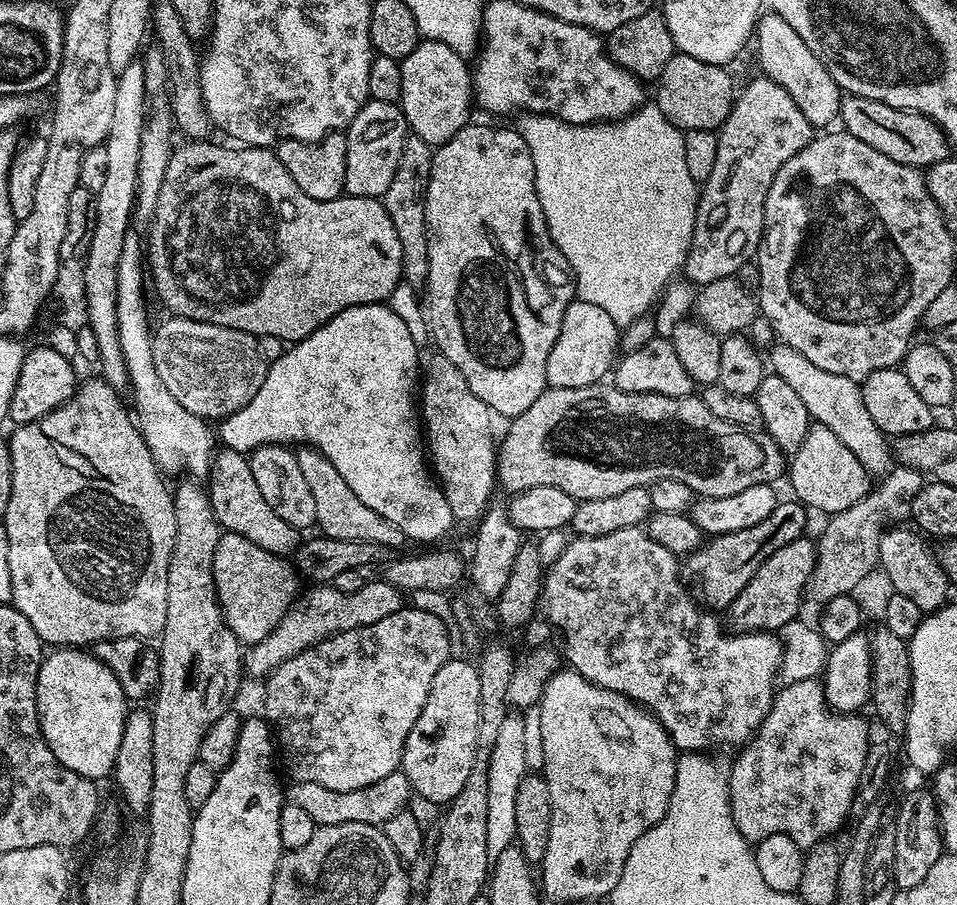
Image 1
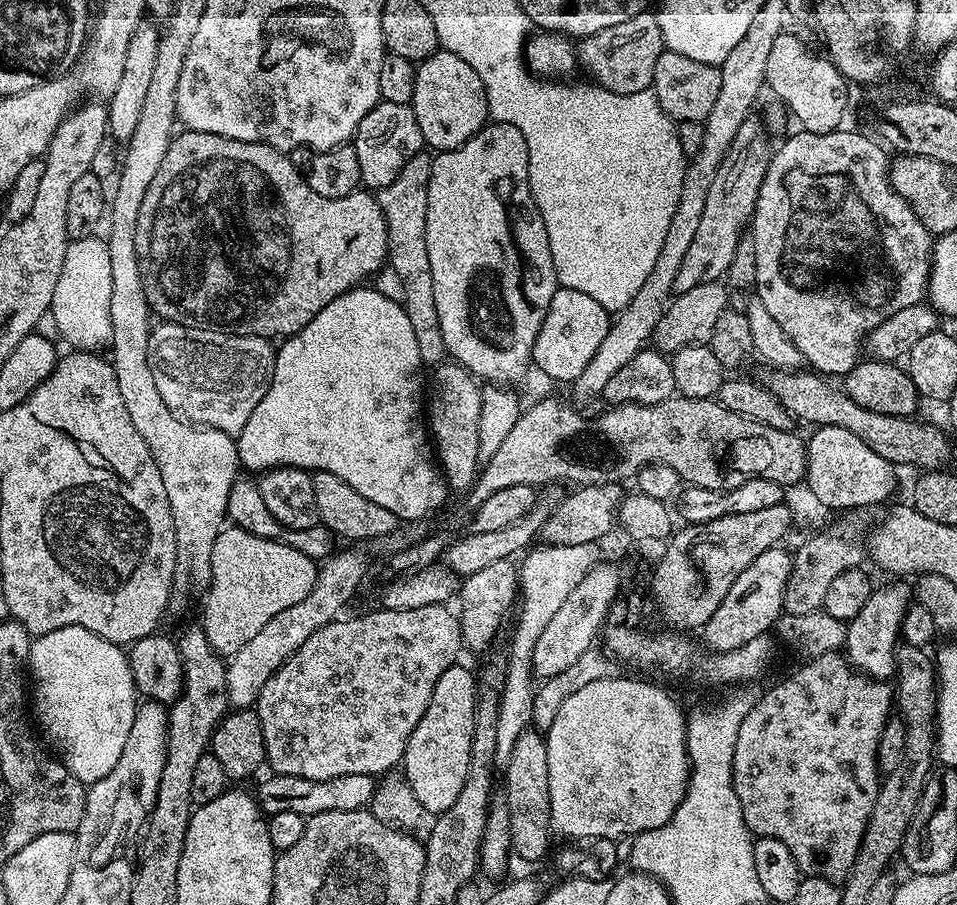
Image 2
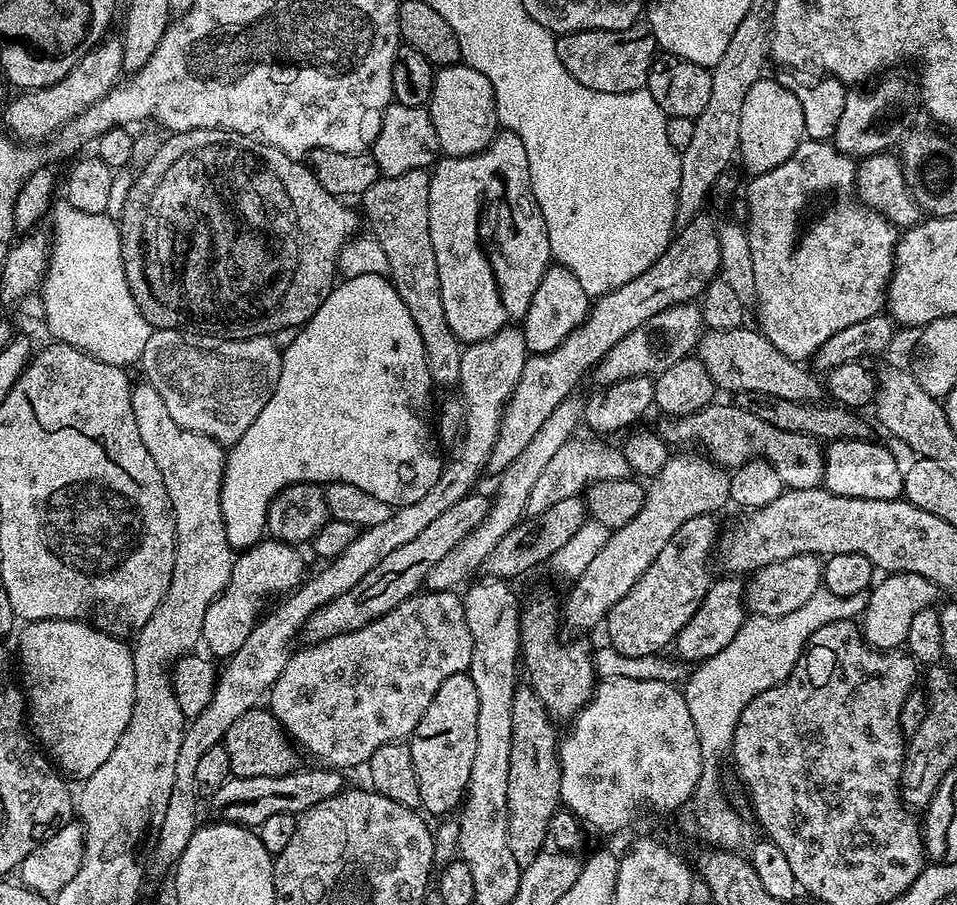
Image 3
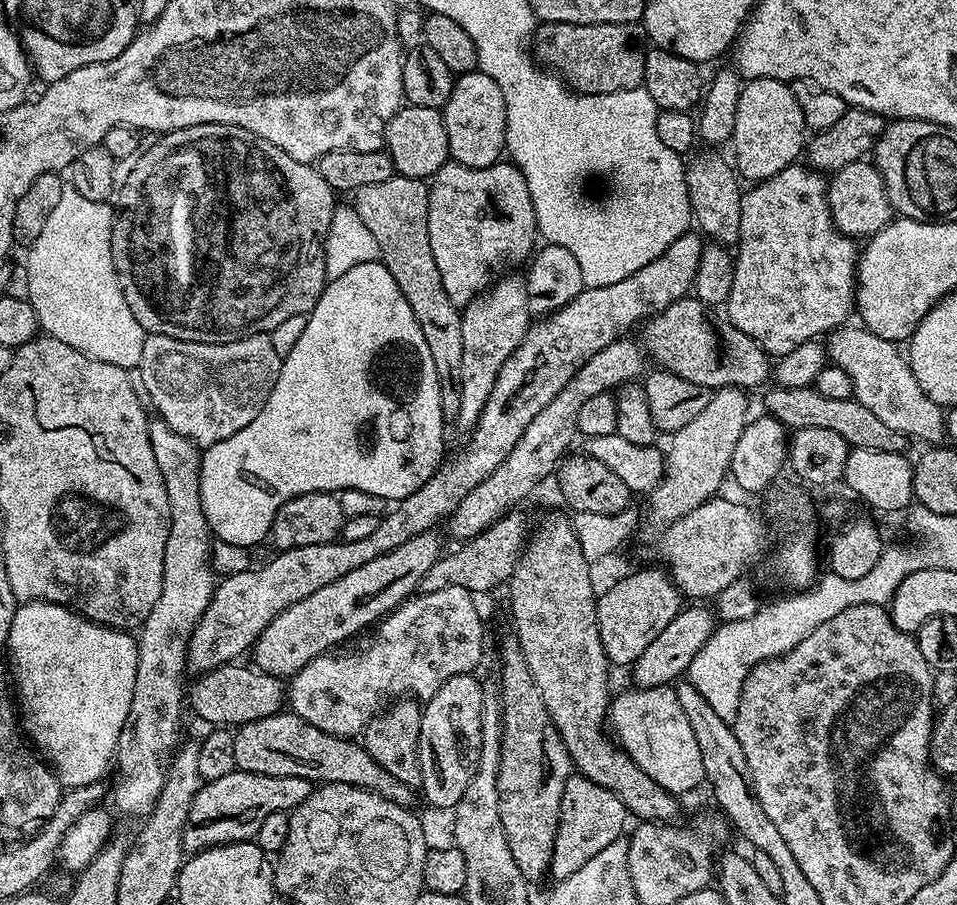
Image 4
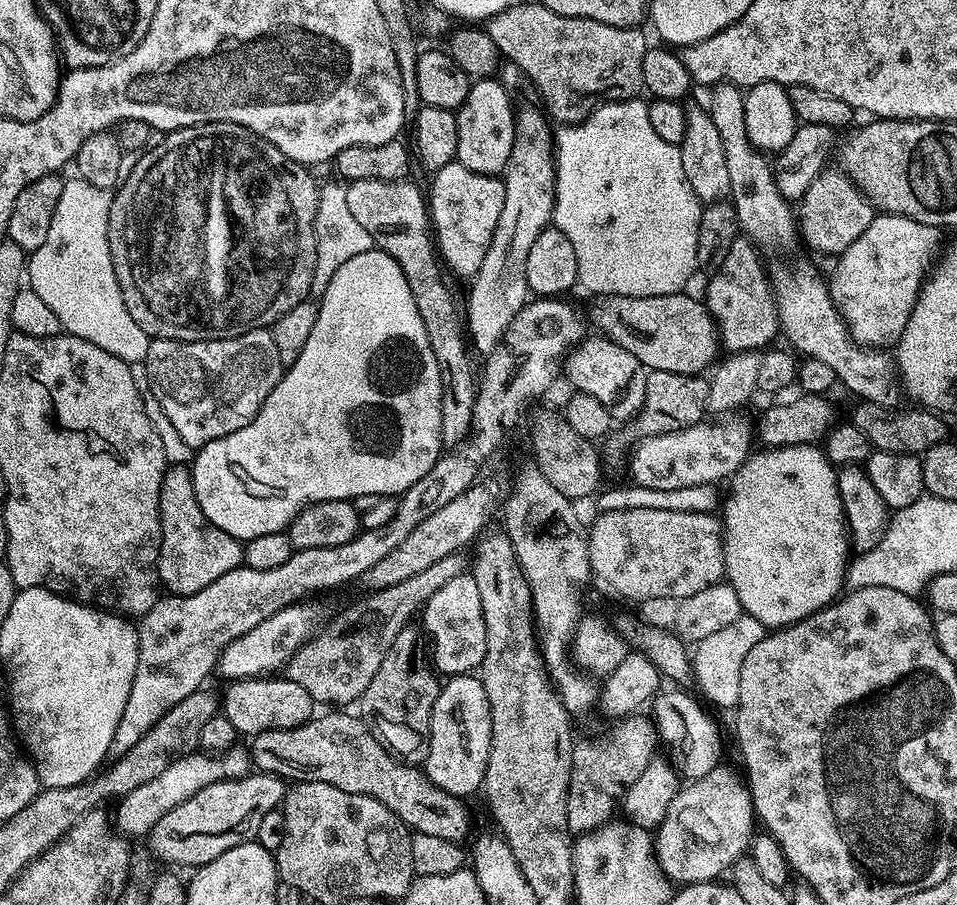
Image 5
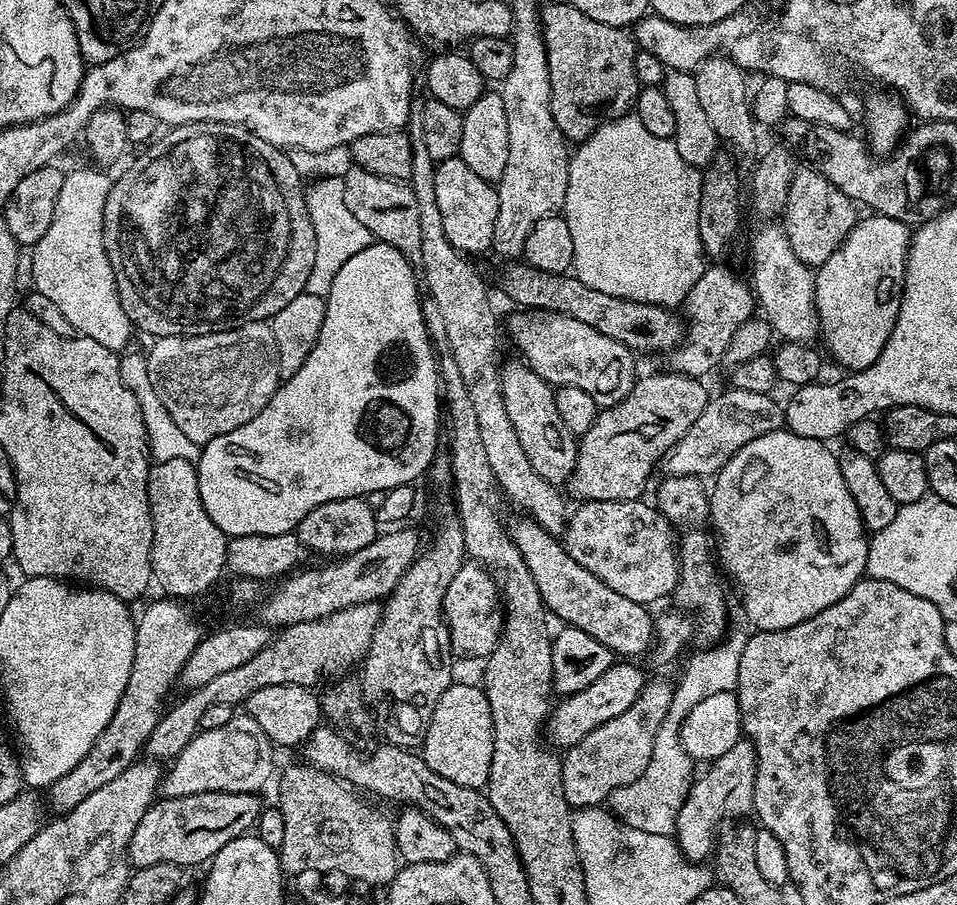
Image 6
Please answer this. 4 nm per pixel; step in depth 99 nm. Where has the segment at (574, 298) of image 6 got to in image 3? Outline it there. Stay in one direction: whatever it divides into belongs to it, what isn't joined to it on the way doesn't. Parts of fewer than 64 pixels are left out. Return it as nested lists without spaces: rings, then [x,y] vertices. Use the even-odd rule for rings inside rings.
[[[741,326],[725,332],[705,331],[698,345],[698,359],[716,383],[717,389],[733,394],[757,392],[774,394],[774,398],[790,398],[790,402],[810,404],[825,399],[826,388],[815,376],[815,371],[807,372],[803,363],[786,358],[774,342],[765,338],[764,333],[755,327]]]

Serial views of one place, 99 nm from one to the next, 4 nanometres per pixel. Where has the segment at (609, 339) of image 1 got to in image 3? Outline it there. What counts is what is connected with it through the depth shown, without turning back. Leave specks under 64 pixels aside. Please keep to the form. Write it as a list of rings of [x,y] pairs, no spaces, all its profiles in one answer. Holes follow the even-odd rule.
[[[553,263],[549,266],[542,274],[542,282],[538,282],[538,290],[534,290],[534,298],[523,309],[522,331],[529,353],[552,352],[575,328],[583,324],[589,307],[590,297],[586,290],[582,290],[578,278],[574,278],[574,274],[570,274],[570,270],[566,270],[561,264]]]

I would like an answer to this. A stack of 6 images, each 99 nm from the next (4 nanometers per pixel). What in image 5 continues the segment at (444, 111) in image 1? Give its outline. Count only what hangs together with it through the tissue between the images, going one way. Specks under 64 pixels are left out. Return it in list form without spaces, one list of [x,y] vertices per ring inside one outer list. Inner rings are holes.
[[[477,79],[471,85],[462,106],[455,109],[456,121],[458,122],[458,150],[456,151],[455,163],[466,166],[466,170],[474,170],[474,174],[499,177],[508,165],[516,137],[516,115],[507,91],[509,92],[509,89],[499,79]]]

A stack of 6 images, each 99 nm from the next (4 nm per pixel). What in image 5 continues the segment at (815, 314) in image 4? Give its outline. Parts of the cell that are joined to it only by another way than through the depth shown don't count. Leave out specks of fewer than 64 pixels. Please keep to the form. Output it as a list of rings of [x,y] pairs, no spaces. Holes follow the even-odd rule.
[[[736,239],[734,246],[730,246],[730,254],[726,254],[713,275],[717,276],[708,284],[708,312],[718,325],[721,345],[728,348],[729,353],[767,349],[773,343],[771,340],[780,332],[774,289],[769,273],[764,273],[764,268],[760,265],[759,254],[761,255],[757,245],[751,240]]]

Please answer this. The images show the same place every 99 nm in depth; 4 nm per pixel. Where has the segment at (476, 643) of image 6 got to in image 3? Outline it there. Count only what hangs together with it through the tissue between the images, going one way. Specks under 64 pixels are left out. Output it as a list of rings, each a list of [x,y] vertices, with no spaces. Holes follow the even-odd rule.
[[[421,590],[406,602],[394,606],[394,610],[390,610],[382,618],[378,618],[358,630],[350,630],[346,634],[326,638],[317,644],[305,643],[301,652],[300,649],[293,651],[282,670],[282,674],[278,674],[278,678],[273,682],[266,696],[267,707],[274,714],[274,718],[278,718],[278,722],[284,727],[284,731],[292,737],[293,741],[299,747],[301,744],[310,755],[317,756],[320,759],[317,761],[321,765],[337,770],[349,770],[348,768],[356,768],[359,764],[360,767],[367,765],[368,759],[382,746],[404,742],[411,737],[422,718],[422,714],[426,714],[426,706],[430,706],[434,694],[438,694],[438,686],[442,686],[442,682],[446,682],[446,678],[450,678],[459,672],[467,672],[470,666],[470,654],[472,653],[472,639],[470,638],[470,626],[466,626],[464,601],[459,595],[456,595],[455,591],[430,592]]]

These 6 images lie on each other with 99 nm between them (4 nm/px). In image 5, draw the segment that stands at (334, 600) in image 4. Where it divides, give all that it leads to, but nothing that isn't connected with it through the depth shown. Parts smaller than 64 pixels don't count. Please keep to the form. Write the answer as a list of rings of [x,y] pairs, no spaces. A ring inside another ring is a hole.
[[[297,602],[286,606],[282,610],[278,610],[278,614],[270,614],[270,618],[266,618],[266,622],[258,622],[258,626],[254,626],[254,630],[242,634],[242,638],[234,638],[230,642],[230,646],[226,646],[226,650],[220,652],[215,667],[218,676],[220,672],[224,682],[231,682],[279,673],[287,664],[288,659],[302,645],[307,644],[325,623],[323,606],[308,603],[310,602]]]

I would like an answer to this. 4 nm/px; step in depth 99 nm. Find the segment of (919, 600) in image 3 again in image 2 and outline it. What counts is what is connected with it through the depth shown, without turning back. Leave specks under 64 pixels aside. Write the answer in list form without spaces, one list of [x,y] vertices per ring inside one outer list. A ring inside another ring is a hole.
[[[892,582],[896,584],[884,584],[873,587],[870,598],[866,598],[866,606],[862,606],[862,610],[858,610],[858,614],[854,614],[854,618],[847,621],[846,631],[844,633],[843,651],[848,657],[849,664],[853,668],[859,670],[863,675],[873,680],[885,681],[893,675],[896,667],[896,649],[900,640],[900,627],[902,626],[902,618],[906,614],[910,603],[910,588],[904,582]]]

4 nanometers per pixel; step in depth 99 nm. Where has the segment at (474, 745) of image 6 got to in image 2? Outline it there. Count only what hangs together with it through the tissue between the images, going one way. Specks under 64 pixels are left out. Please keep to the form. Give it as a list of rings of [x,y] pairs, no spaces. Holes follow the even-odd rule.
[[[460,662],[453,664],[446,674],[442,674],[442,678],[438,678],[430,694],[426,714],[422,714],[422,722],[414,726],[406,742],[402,771],[428,814],[439,814],[454,806],[470,770],[478,680],[474,672],[462,665]]]

